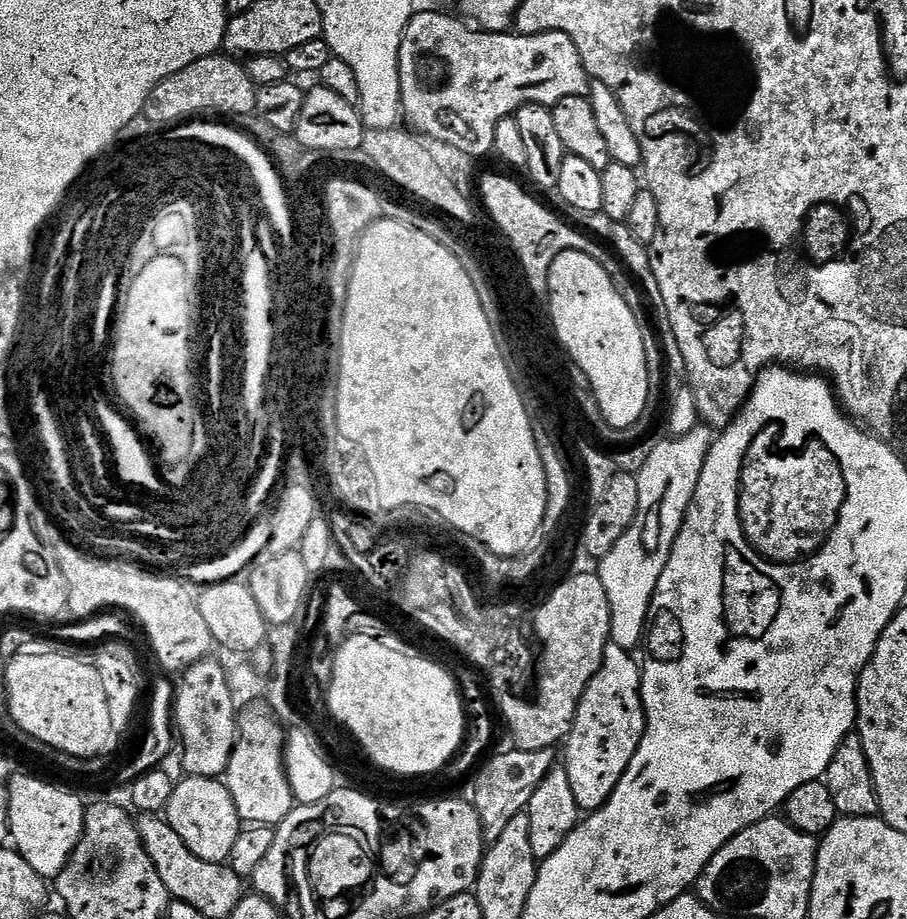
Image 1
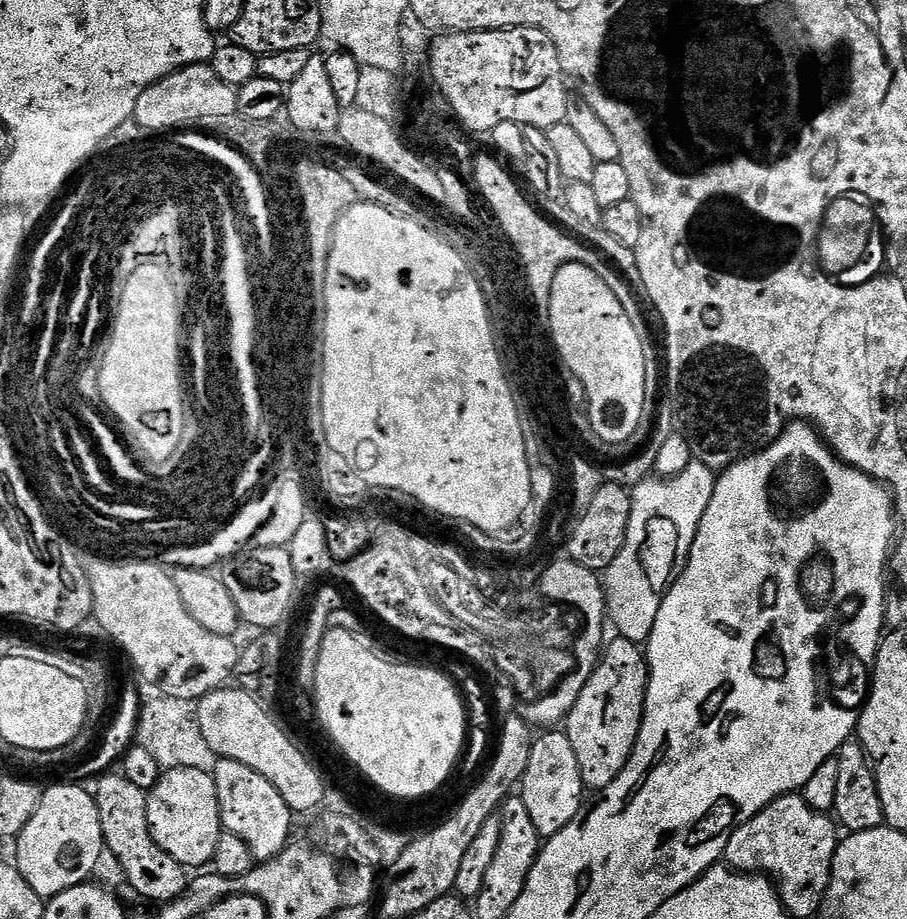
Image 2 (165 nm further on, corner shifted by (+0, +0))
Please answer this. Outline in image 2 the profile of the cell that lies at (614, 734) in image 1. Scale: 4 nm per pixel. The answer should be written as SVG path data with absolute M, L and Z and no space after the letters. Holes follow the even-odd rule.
M619 635L609 639L594 674L566 717L566 731L578 757L585 789L606 789L622 774L640 733L647 689L648 661L641 645Z

